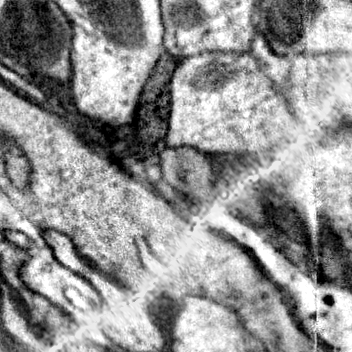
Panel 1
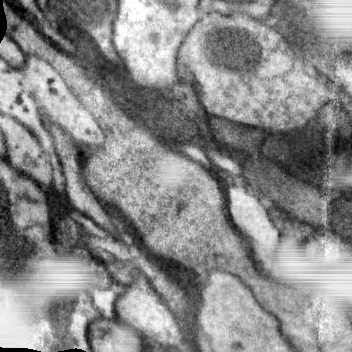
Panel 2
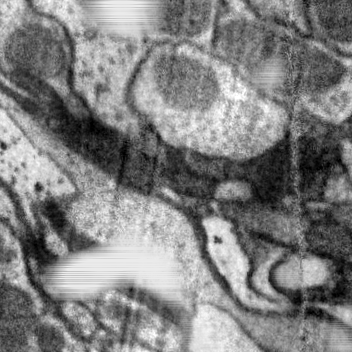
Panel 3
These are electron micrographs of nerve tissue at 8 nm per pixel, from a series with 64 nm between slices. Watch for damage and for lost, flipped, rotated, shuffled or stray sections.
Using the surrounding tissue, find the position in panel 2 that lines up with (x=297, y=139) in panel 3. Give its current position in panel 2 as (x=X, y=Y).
(x=335, y=119)

